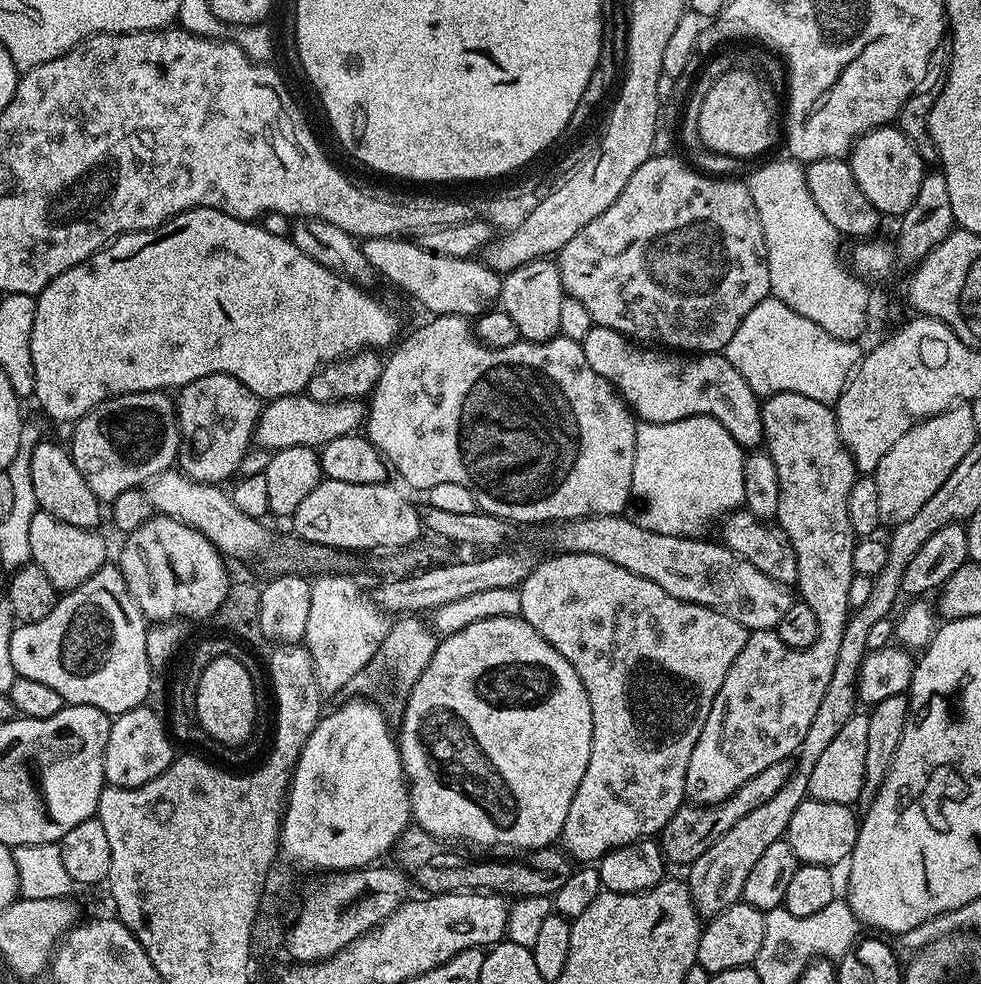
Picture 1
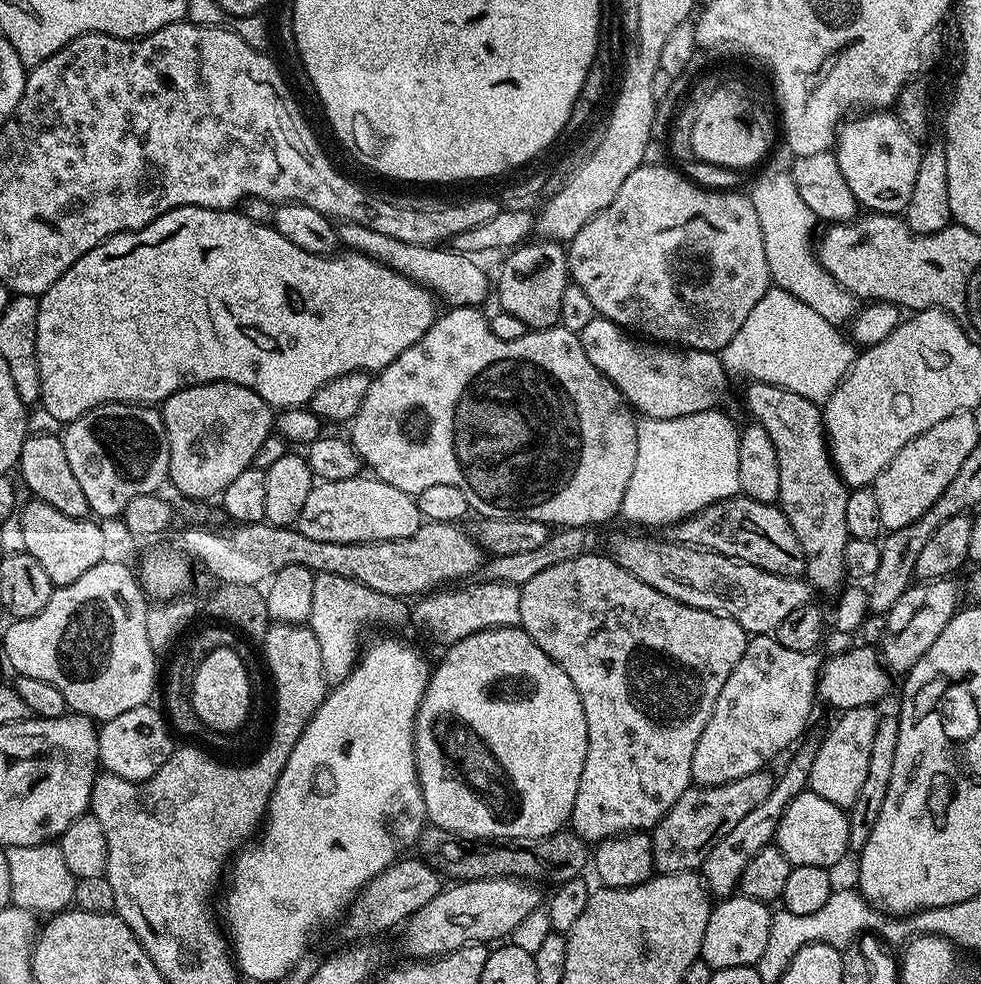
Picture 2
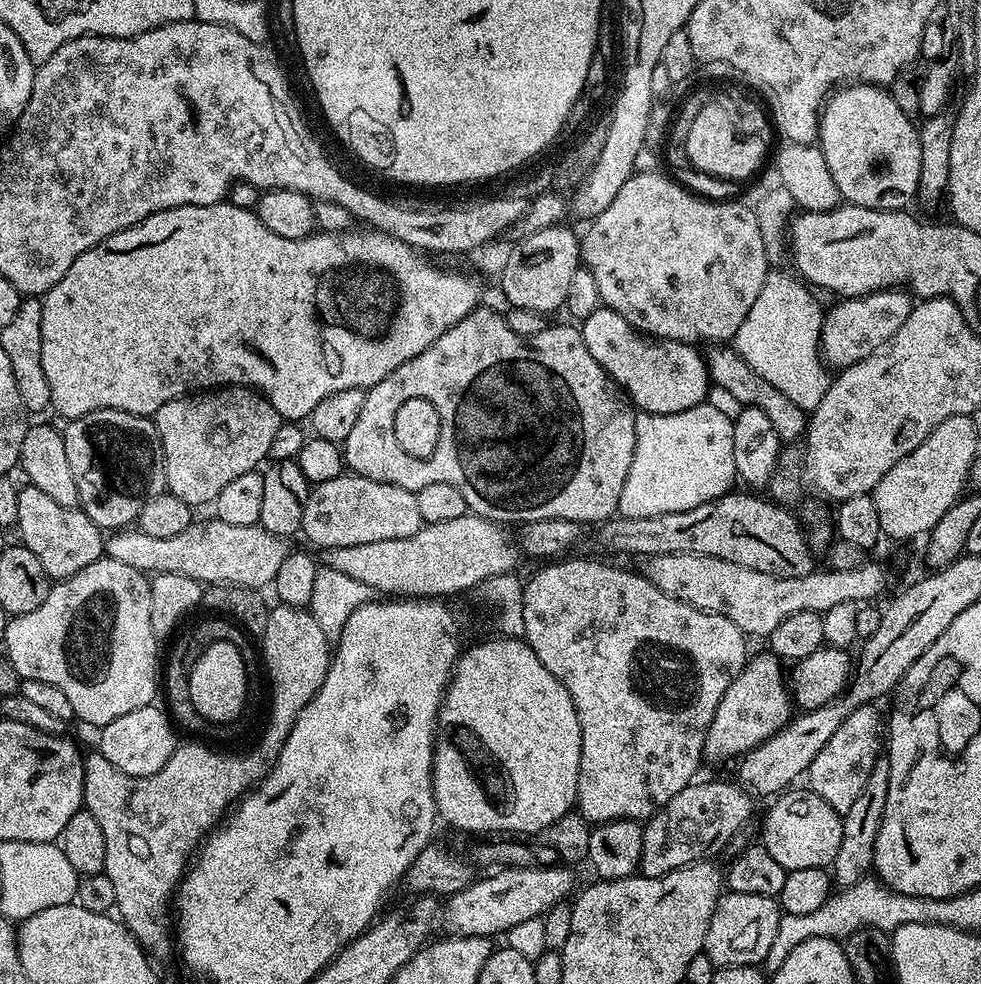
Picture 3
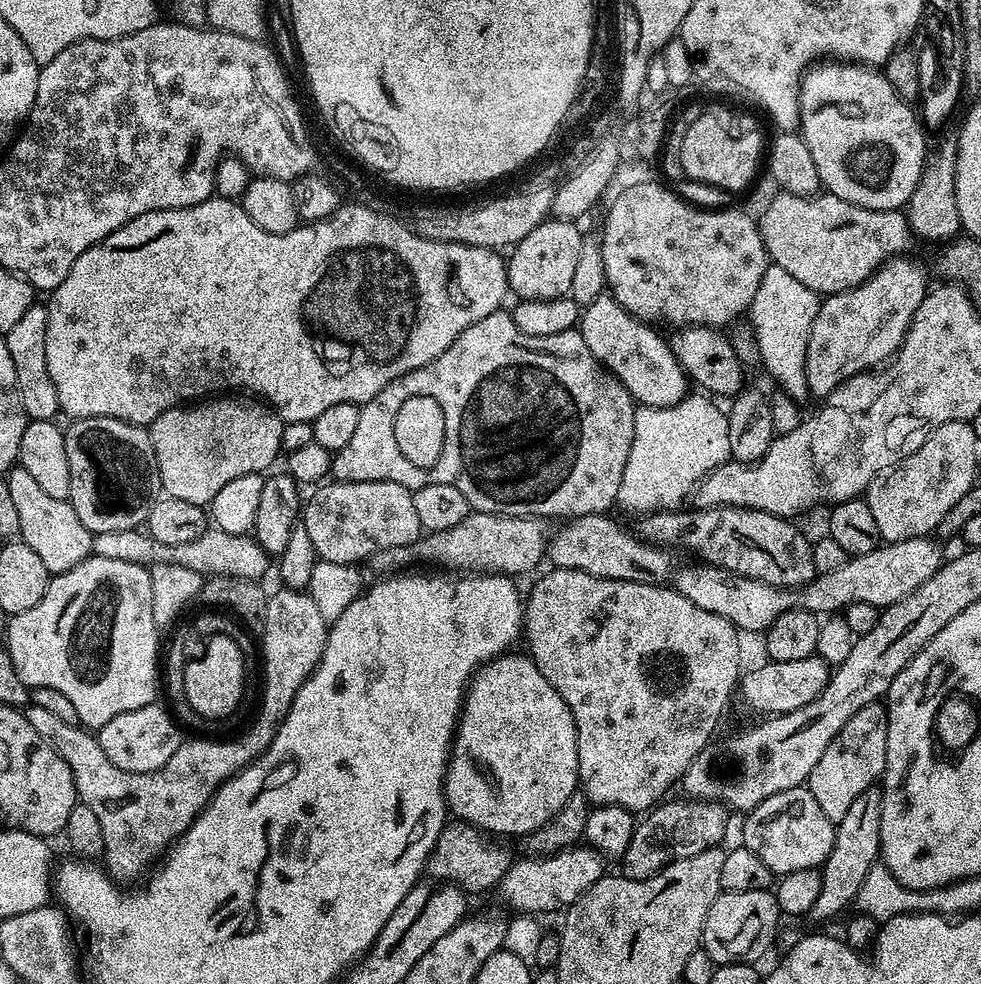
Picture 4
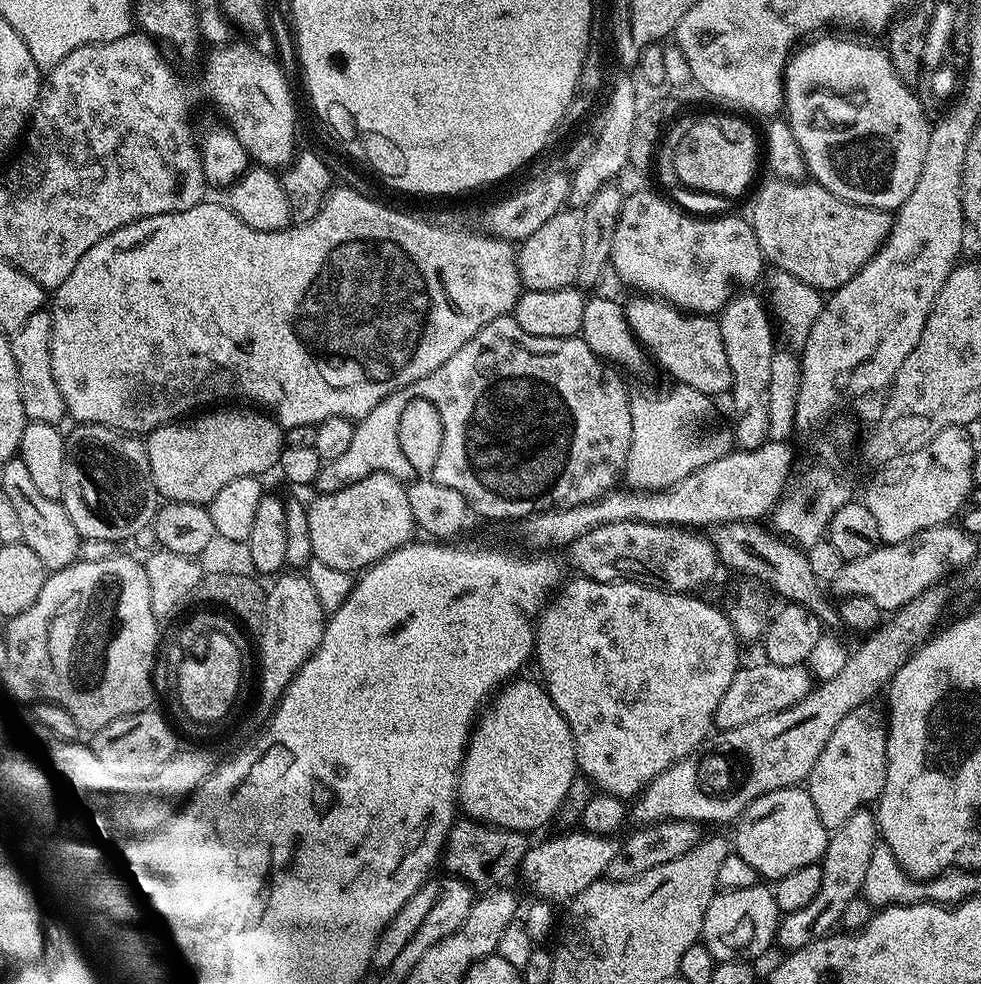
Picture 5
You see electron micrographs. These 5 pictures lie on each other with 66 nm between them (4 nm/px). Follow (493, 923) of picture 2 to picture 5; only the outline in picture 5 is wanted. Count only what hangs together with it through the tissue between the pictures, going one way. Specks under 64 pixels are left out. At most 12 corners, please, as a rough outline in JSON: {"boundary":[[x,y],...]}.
{"boundary":[[583,830],[529,847],[541,901],[571,902],[607,873],[621,841]]}

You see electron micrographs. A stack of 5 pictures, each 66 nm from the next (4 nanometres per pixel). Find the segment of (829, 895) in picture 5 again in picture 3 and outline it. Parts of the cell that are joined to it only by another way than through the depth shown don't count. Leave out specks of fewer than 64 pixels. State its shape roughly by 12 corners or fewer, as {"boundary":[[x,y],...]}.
{"boundary":[[874,762],[842,814],[830,865],[837,889],[869,875],[890,794],[890,762]]}

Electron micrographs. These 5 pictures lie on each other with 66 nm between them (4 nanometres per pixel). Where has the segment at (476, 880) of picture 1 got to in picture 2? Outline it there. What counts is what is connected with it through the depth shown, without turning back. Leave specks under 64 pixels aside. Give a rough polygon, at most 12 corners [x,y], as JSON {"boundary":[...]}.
{"boundary":[[425,827],[441,877],[557,886],[585,875],[581,836],[474,840]]}

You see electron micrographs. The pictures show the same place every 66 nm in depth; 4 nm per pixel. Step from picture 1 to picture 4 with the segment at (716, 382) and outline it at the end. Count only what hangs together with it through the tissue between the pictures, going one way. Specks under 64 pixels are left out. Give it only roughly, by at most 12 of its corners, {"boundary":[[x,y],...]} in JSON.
{"boundary":[[611,294],[578,325],[637,405],[689,395],[671,343]]}

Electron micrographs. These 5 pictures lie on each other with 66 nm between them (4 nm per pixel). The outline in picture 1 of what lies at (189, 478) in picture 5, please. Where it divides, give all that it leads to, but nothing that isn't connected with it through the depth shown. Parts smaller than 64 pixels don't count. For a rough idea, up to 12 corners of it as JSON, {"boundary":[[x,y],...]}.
{"boundary":[[230,374],[179,389],[179,471],[223,485],[260,397]]}

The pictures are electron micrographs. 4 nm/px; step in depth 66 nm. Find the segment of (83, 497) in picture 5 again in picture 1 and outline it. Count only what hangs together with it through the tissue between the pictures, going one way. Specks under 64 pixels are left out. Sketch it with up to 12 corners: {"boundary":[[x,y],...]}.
{"boundary":[[167,391],[110,398],[75,421],[70,451],[102,502],[180,454]]}

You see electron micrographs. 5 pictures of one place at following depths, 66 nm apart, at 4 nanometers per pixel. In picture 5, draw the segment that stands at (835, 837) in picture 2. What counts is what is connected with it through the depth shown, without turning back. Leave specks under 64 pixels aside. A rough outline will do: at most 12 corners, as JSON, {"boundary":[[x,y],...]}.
{"boundary":[[807,787],[762,794],[734,850],[768,882],[819,864],[830,830]]}

